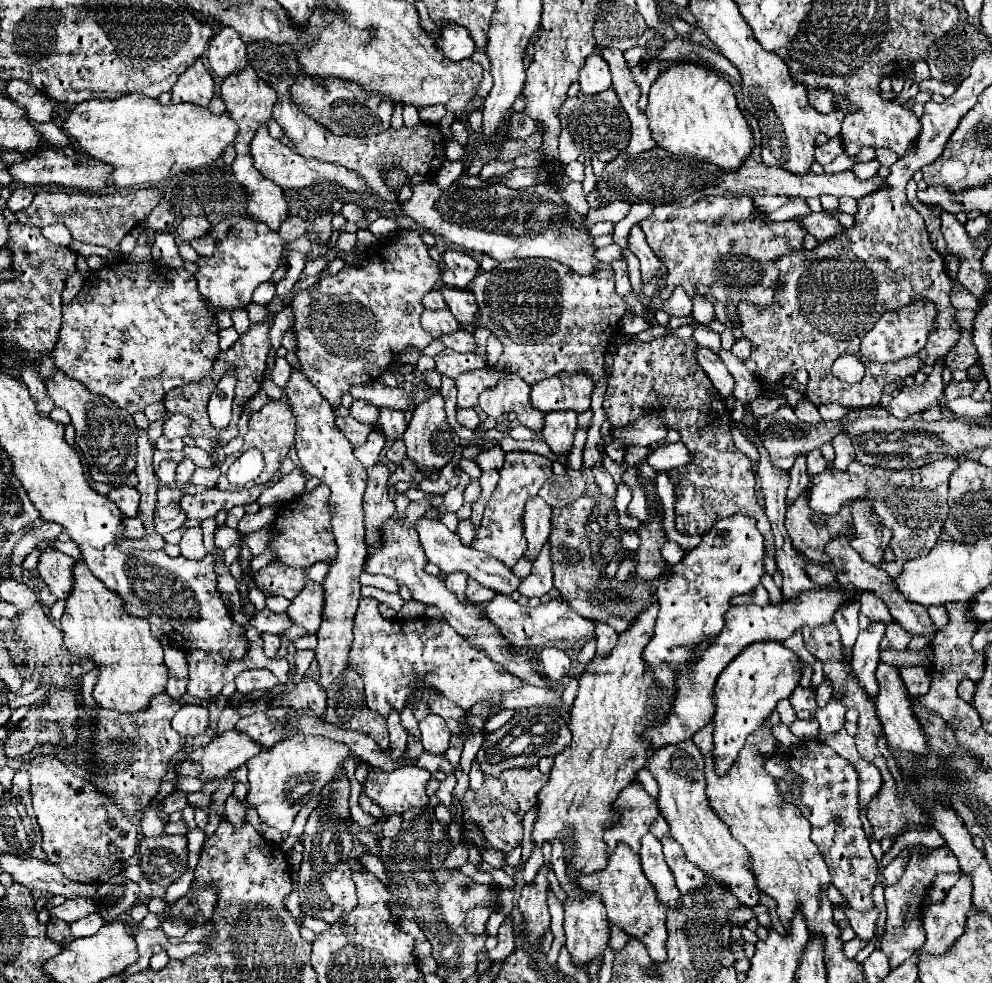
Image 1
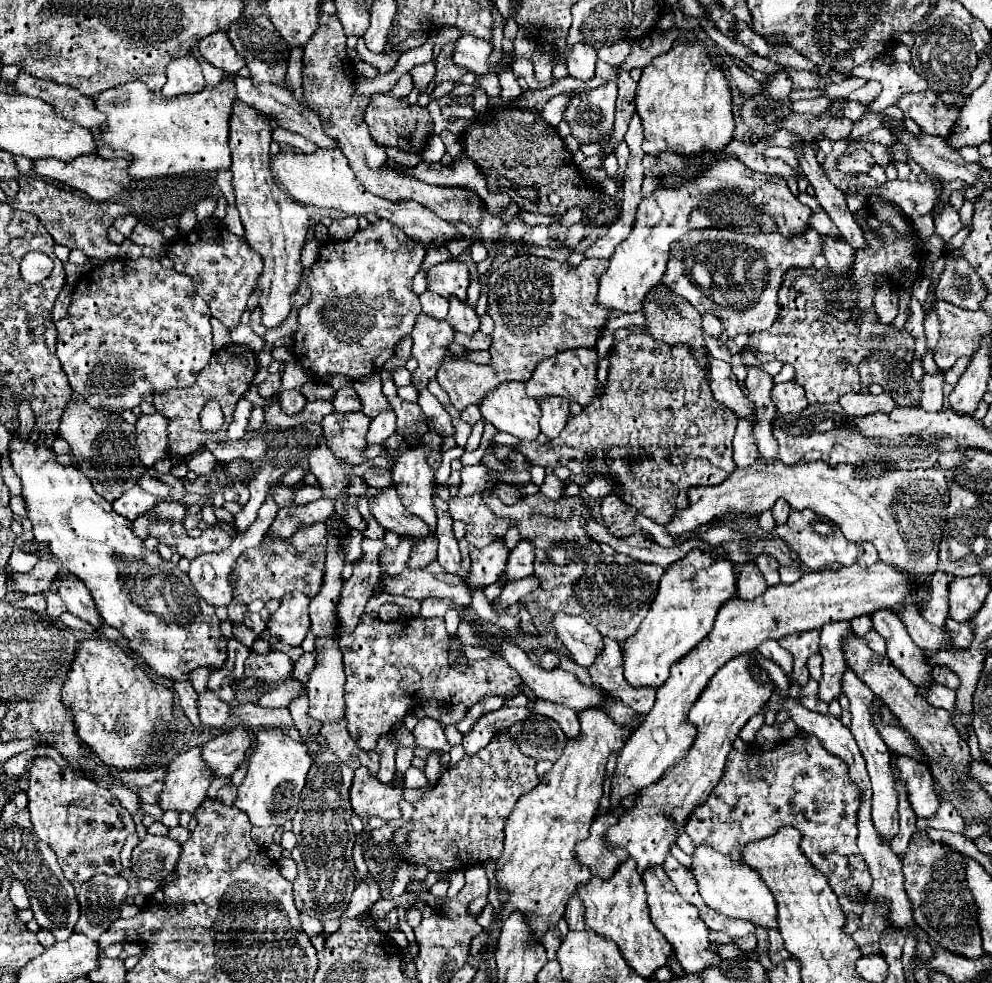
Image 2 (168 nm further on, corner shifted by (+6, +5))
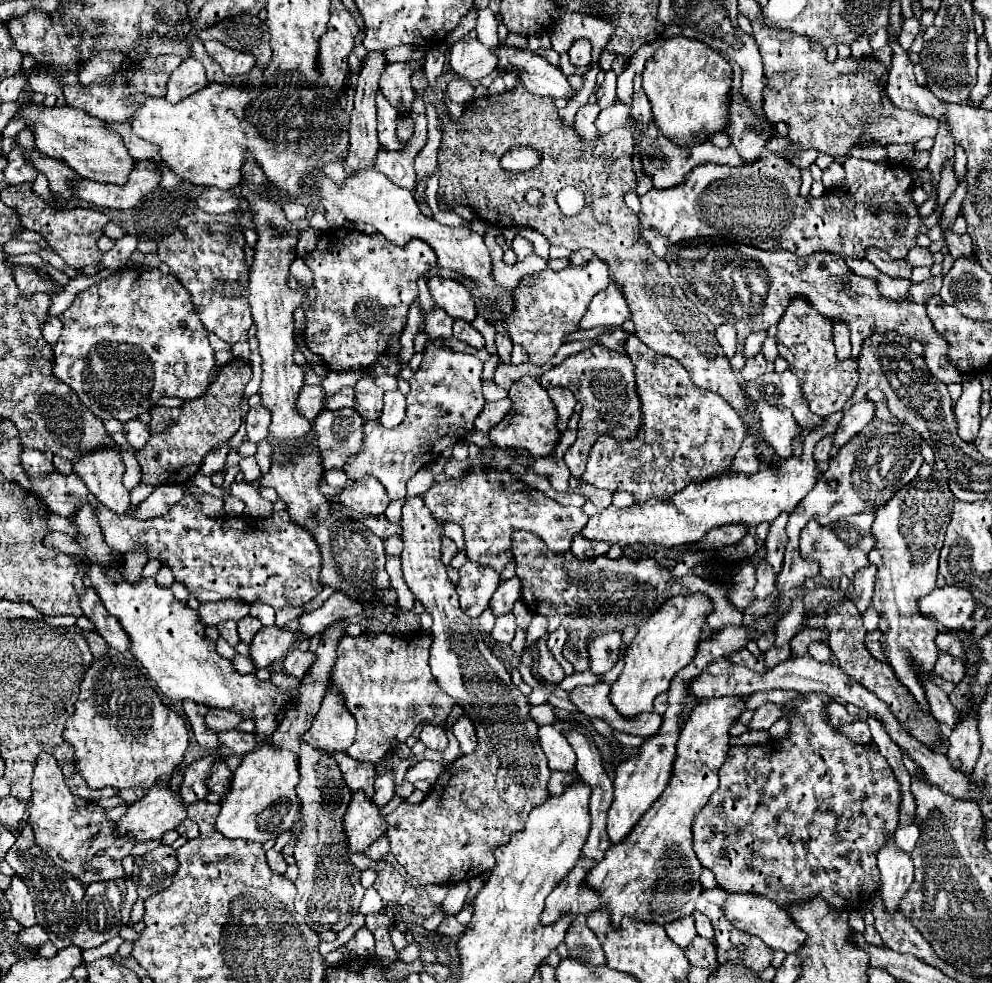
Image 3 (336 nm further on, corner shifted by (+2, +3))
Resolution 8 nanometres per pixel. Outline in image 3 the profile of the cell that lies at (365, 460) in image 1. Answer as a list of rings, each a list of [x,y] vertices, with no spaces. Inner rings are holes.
[[[399,391],[385,393],[385,407],[379,417],[379,423],[387,429],[397,427],[405,419],[405,397]]]

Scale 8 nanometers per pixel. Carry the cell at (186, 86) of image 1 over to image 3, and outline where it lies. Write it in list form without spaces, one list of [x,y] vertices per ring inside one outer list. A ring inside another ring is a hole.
[[[185,59],[169,77],[167,83],[167,101],[177,103],[207,85],[205,67],[197,59]]]

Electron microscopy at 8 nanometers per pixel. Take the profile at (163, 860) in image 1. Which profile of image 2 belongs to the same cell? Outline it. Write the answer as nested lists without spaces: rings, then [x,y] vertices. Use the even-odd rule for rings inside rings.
[[[147,835],[133,849],[131,869],[141,879],[151,879],[163,883],[167,875],[173,873],[177,859],[181,855],[181,845],[167,835]]]

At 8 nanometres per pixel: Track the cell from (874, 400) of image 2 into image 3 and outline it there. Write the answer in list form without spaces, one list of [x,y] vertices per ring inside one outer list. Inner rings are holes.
[[[865,399],[861,403],[855,403],[849,411],[845,411],[845,415],[843,415],[843,419],[841,419],[839,427],[837,427],[833,445],[841,447],[851,437],[855,437],[865,425],[869,425],[869,421],[875,419],[875,409],[877,409],[877,405],[873,401],[869,401],[869,399]]]

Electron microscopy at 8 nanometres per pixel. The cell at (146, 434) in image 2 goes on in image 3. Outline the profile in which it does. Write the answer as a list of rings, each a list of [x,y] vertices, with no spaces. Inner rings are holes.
[[[131,419],[123,429],[127,433],[129,445],[135,449],[143,449],[145,441],[149,441],[149,425],[143,423],[141,419]]]

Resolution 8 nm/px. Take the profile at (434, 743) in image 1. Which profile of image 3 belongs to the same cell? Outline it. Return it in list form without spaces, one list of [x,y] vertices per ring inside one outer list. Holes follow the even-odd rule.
[[[425,725],[419,739],[429,747],[429,749],[437,749],[443,751],[447,747],[447,737],[445,737],[445,729],[441,725]]]

